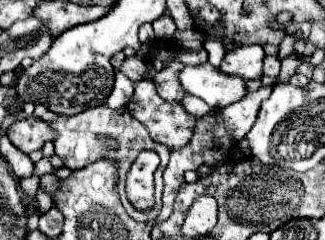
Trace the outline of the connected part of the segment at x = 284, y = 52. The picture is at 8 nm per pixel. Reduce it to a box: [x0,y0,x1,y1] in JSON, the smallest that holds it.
[278,33,298,61]

